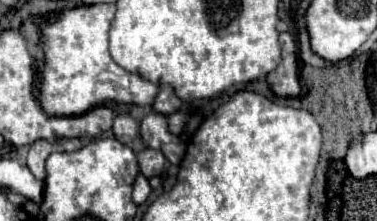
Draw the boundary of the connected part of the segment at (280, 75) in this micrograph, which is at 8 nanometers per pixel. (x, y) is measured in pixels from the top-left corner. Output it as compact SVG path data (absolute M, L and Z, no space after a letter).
M280 33L278 39L280 39L280 63L272 73L266 75L266 83L278 97L298 97L302 87L298 75L296 41L290 33Z

